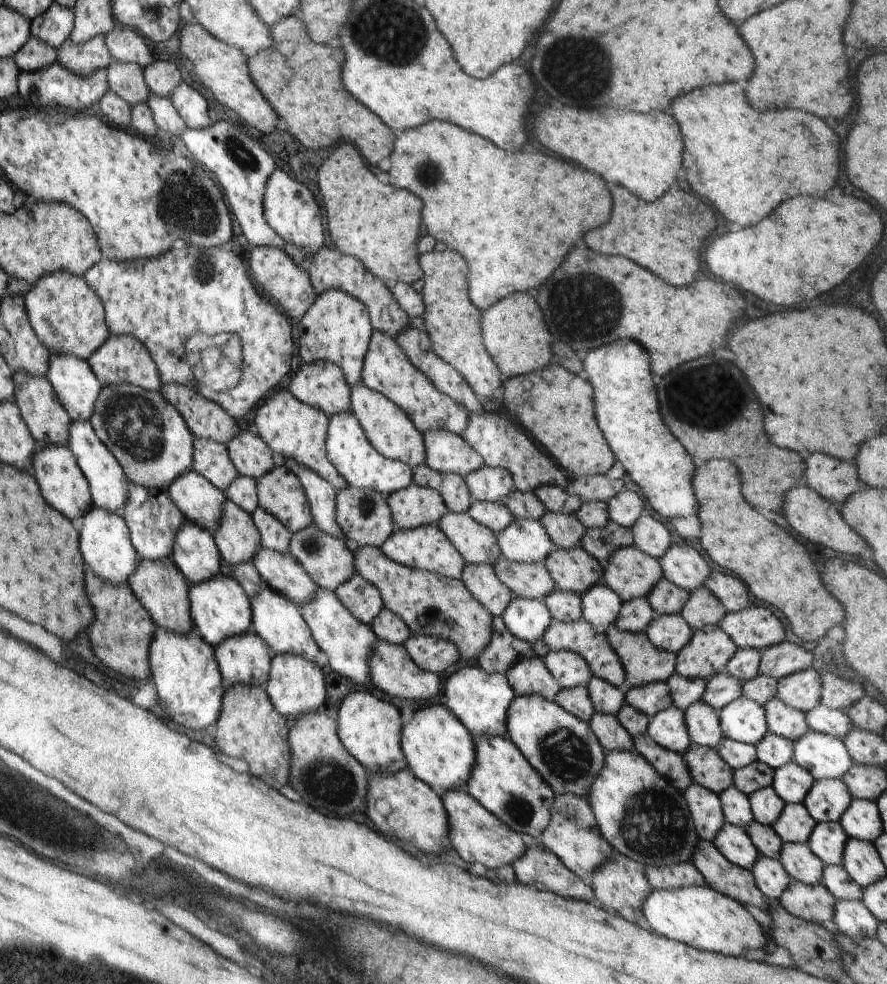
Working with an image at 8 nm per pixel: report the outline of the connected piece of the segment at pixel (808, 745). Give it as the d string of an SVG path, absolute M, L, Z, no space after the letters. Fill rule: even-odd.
M808 729L793 743L793 761L809 770L815 780L841 778L854 765L838 737Z

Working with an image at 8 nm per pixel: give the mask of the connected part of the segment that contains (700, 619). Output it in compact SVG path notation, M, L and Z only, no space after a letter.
M704 585L689 593L685 607L679 615L691 626L700 630L706 625L718 625L727 613L725 606Z

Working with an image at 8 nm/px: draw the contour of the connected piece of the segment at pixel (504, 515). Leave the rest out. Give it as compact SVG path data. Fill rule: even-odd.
M472 501L468 514L480 524L498 534L512 522L513 514L504 501Z

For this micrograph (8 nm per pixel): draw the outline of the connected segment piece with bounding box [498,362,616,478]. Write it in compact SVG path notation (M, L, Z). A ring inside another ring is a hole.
M550 362L544 368L533 373L518 375L504 379L502 382L504 395L498 406L505 406L508 413L514 414L515 421L524 428L527 434L544 450L568 476L587 477L605 475L616 461L610 452L598 424L594 418L594 390L592 386L574 376L564 366Z

